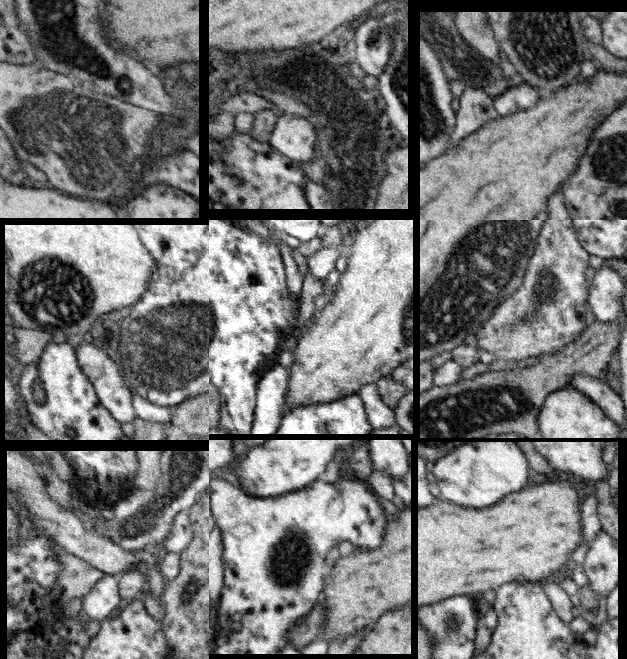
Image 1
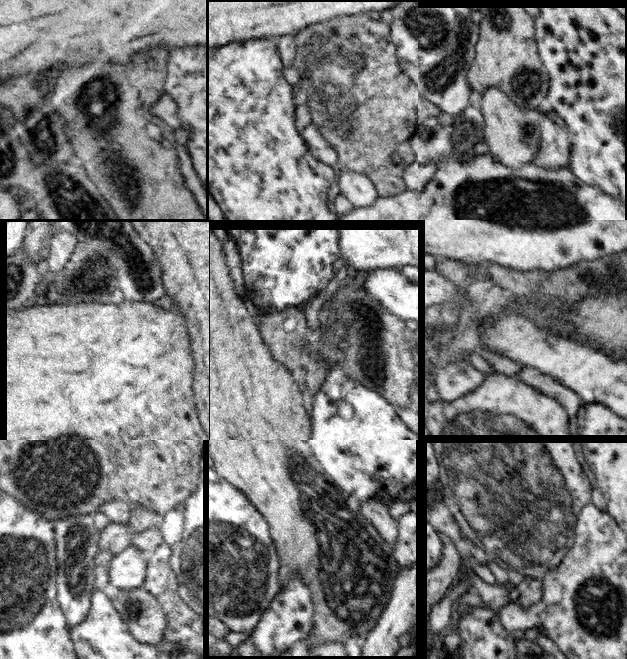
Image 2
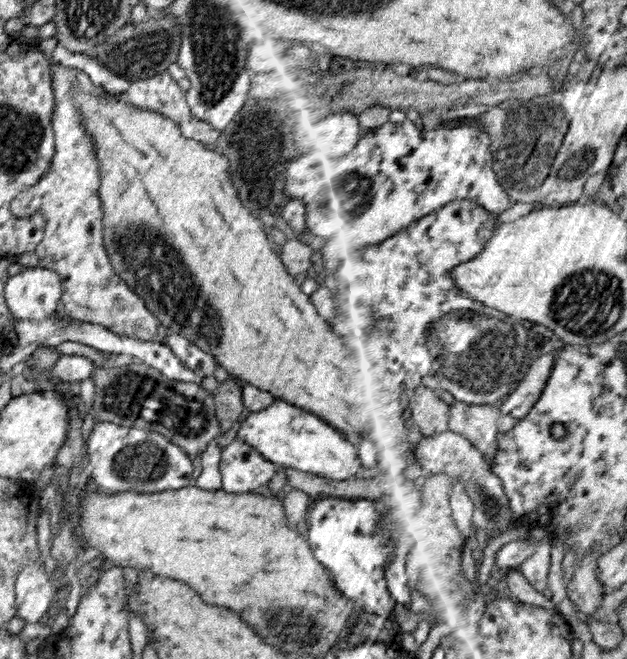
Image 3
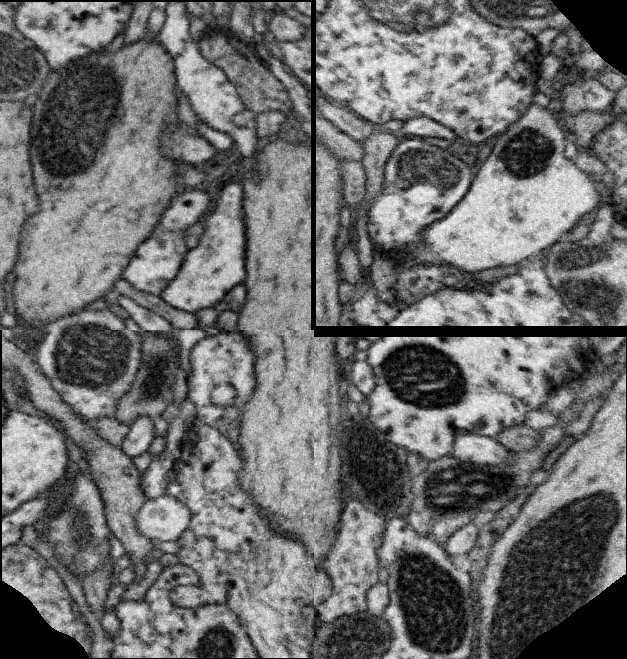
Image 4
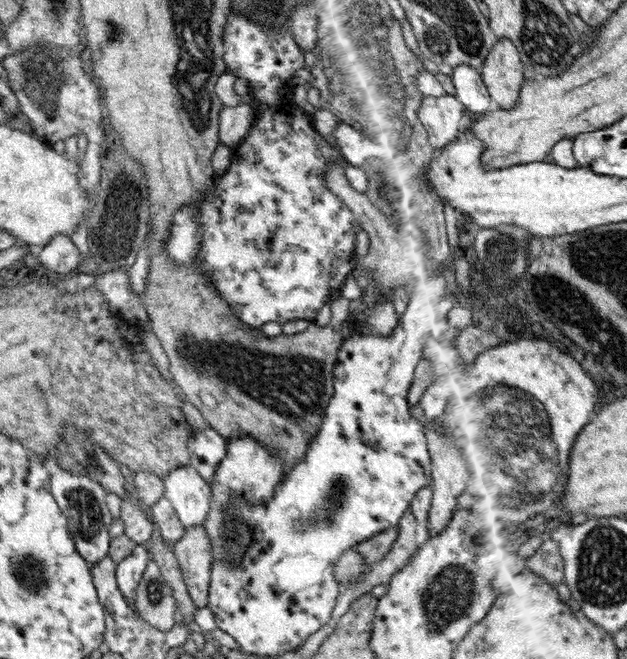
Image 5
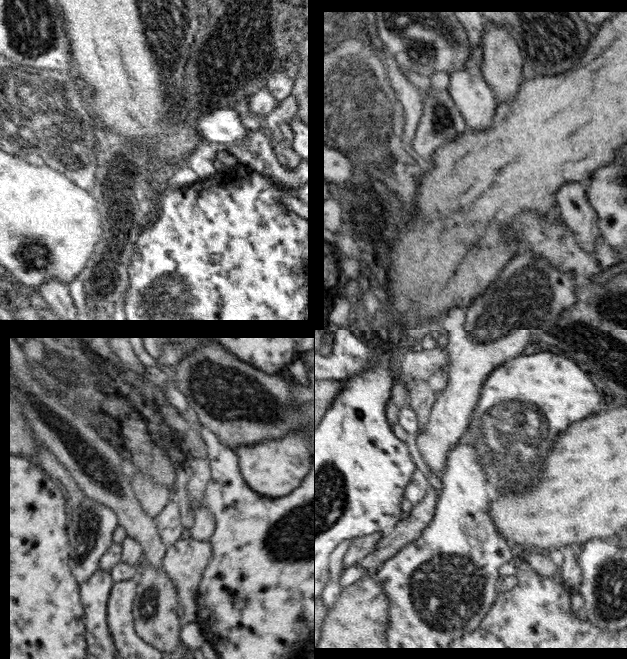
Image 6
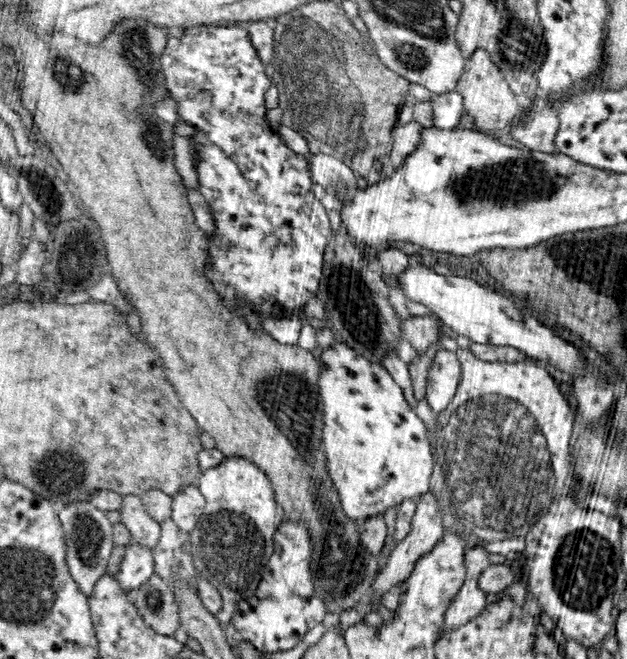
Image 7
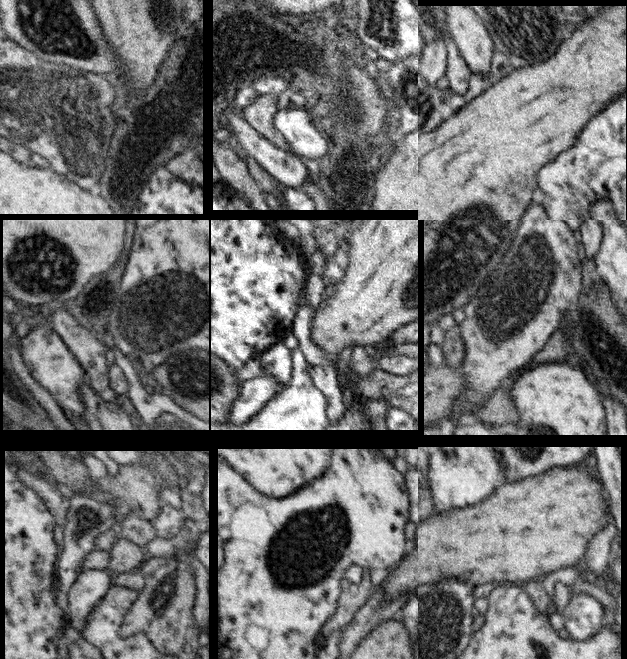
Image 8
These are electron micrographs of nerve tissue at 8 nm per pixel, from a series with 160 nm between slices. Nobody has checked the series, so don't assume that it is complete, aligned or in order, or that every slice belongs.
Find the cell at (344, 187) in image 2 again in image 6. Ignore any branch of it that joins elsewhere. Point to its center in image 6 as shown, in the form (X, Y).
(329, 165)

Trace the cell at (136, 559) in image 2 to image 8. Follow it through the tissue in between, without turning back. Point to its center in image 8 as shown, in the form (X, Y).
(138, 655)

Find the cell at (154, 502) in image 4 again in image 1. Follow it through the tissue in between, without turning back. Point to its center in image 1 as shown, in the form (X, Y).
(604, 295)

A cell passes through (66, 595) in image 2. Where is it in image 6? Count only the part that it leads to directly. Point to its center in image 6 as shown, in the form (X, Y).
(92, 527)

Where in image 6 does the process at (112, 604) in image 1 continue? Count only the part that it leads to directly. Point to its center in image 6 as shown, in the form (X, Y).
(96, 593)

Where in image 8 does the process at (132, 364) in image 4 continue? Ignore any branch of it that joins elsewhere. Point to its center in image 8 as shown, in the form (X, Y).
(465, 470)

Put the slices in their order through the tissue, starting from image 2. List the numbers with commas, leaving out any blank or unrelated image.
2, 7, 5, 6, 8, 1, 3, 4

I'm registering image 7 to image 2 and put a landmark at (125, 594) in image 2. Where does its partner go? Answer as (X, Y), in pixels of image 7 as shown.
(143, 584)

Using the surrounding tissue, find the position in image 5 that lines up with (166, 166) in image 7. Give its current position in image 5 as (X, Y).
(204, 138)

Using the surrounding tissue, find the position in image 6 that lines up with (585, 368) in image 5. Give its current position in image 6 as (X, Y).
(587, 377)

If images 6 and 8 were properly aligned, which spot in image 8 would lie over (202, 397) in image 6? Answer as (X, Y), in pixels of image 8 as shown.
(183, 380)

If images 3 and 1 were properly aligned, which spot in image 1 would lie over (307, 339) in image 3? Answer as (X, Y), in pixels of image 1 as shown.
(314, 341)

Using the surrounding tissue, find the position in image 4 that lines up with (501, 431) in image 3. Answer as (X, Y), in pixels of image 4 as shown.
(387, 120)

